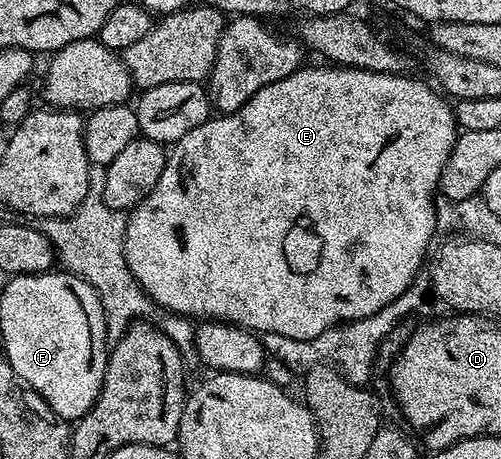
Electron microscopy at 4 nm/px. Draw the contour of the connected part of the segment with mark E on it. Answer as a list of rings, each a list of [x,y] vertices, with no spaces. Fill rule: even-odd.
[[[319,63],[319,64],[323,64],[323,65],[311,65],[311,64],[308,64],[308,65],[307,65],[307,66],[306,66],[306,67],[304,67],[304,68],[301,68],[301,69],[298,69],[298,70],[297,70],[297,71],[293,71],[293,75],[285,75],[285,79],[277,79],[277,83],[269,83],[269,87],[261,87],[261,91],[257,91],[257,95],[253,95],[253,99],[249,99],[249,103],[245,103],[245,104],[244,104],[244,105],[243,105],[243,106],[242,106],[242,107],[240,107],[240,108],[239,108],[239,109],[238,109],[238,110],[237,110],[237,111],[233,111],[233,112],[232,112],[232,113],[224,113],[224,114],[222,114],[222,115],[215,115],[215,116],[212,116],[212,117],[211,117],[211,118],[210,118],[210,119],[208,119],[208,121],[206,121],[206,123],[204,123],[204,125],[198,125],[198,126],[197,126],[197,127],[193,127],[193,131],[189,131],[189,132],[188,132],[188,133],[186,133],[186,134],[185,134],[185,136],[184,136],[184,137],[180,137],[180,138],[178,138],[178,140],[176,140],[176,141],[175,141],[175,142],[174,142],[174,144],[172,144],[172,145],[175,145],[175,146],[173,146],[173,147],[172,147],[172,146],[170,146],[170,149],[169,149],[169,152],[168,152],[168,155],[167,155],[167,162],[166,162],[166,163],[165,163],[165,171],[161,171],[161,179],[157,179],[157,187],[153,187],[153,191],[149,191],[149,195],[148,195],[148,196],[147,196],[147,198],[145,198],[145,199],[144,199],[144,200],[143,200],[143,202],[141,202],[141,203],[140,203],[140,204],[139,204],[139,205],[136,205],[136,206],[135,206],[135,208],[134,208],[134,209],[132,209],[132,210],[130,210],[130,213],[129,213],[129,216],[128,216],[128,219],[127,219],[127,230],[126,230],[126,231],[125,231],[125,259],[126,259],[126,260],[127,260],[127,262],[128,262],[128,263],[129,263],[129,271],[130,271],[130,272],[131,272],[131,274],[133,274],[133,275],[134,275],[134,277],[135,277],[135,278],[137,278],[137,280],[139,280],[139,286],[141,286],[141,288],[142,288],[142,289],[144,289],[144,291],[146,291],[146,293],[147,293],[147,295],[148,295],[148,297],[150,297],[150,298],[151,298],[151,300],[152,300],[152,302],[154,302],[154,304],[155,304],[155,305],[156,305],[156,306],[158,306],[158,308],[159,308],[159,305],[160,305],[160,307],[161,307],[161,308],[160,308],[160,310],[163,310],[163,311],[166,311],[166,312],[169,312],[169,313],[178,313],[178,314],[179,314],[179,316],[181,316],[181,317],[186,317],[186,318],[188,318],[188,319],[196,319],[196,318],[195,318],[195,317],[199,317],[199,318],[198,318],[198,319],[214,319],[214,320],[215,320],[215,321],[216,321],[216,322],[224,322],[224,323],[226,323],[226,324],[228,324],[228,325],[230,325],[230,326],[239,326],[239,327],[240,327],[240,328],[242,328],[242,329],[248,329],[248,330],[250,330],[250,331],[251,331],[251,332],[252,332],[252,333],[254,333],[254,334],[256,334],[256,335],[262,335],[262,334],[264,334],[264,333],[276,333],[276,334],[277,334],[277,335],[289,335],[289,339],[301,339],[301,340],[302,340],[302,341],[304,341],[304,340],[305,340],[305,339],[313,339],[313,338],[314,338],[314,337],[316,337],[316,336],[317,336],[317,335],[321,335],[321,331],[325,331],[325,330],[326,330],[326,329],[331,329],[331,328],[333,328],[333,326],[335,326],[335,325],[341,325],[341,324],[343,324],[343,322],[344,322],[344,321],[356,321],[356,320],[357,320],[357,319],[361,319],[361,318],[362,318],[362,317],[368,317],[368,316],[369,316],[369,315],[373,315],[373,314],[374,314],[374,313],[376,313],[376,312],[377,312],[377,311],[381,311],[381,307],[385,307],[385,306],[386,306],[386,305],[388,305],[388,304],[389,304],[389,303],[393,303],[393,299],[397,299],[397,298],[398,298],[398,297],[399,297],[399,296],[401,296],[401,294],[402,294],[402,293],[403,293],[403,292],[404,292],[404,291],[405,291],[405,290],[406,290],[406,289],[407,289],[407,288],[409,288],[409,286],[411,286],[411,285],[412,285],[412,283],[414,283],[414,282],[415,282],[415,279],[416,279],[416,277],[418,277],[418,276],[420,276],[420,273],[421,273],[421,270],[422,270],[422,269],[419,269],[419,268],[421,268],[421,267],[422,267],[422,265],[423,265],[423,260],[425,260],[425,259],[426,259],[426,257],[427,257],[427,248],[429,248],[429,247],[430,247],[430,245],[431,245],[431,236],[433,236],[433,235],[434,235],[434,233],[437,233],[437,226],[436,226],[436,224],[435,224],[435,202],[434,202],[434,200],[433,200],[433,198],[434,198],[434,197],[435,197],[435,196],[436,196],[436,193],[437,193],[437,190],[438,190],[438,187],[439,187],[439,180],[440,180],[440,179],[441,179],[441,171],[442,171],[442,170],[443,170],[443,168],[444,168],[444,167],[445,167],[445,159],[449,159],[449,151],[453,151],[453,147],[454,147],[454,146],[455,146],[455,139],[456,139],[456,136],[457,136],[457,126],[456,126],[456,123],[455,123],[455,114],[454,114],[454,112],[453,112],[453,109],[452,109],[452,106],[451,106],[451,105],[450,105],[450,104],[449,104],[449,105],[448,105],[448,106],[447,106],[447,105],[446,105],[446,103],[447,103],[447,104],[448,104],[448,102],[447,102],[447,101],[446,101],[446,100],[444,100],[444,98],[443,98],[443,97],[442,97],[442,96],[440,96],[440,94],[439,94],[439,93],[438,93],[438,92],[436,92],[436,90],[435,90],[435,89],[434,89],[434,88],[432,88],[432,86],[431,86],[431,85],[430,85],[430,84],[428,84],[428,85],[429,85],[429,86],[427,86],[427,85],[426,85],[426,83],[425,83],[425,82],[423,82],[423,81],[418,81],[418,79],[417,79],[417,78],[415,78],[415,75],[404,75],[404,74],[401,74],[401,73],[398,73],[398,74],[397,74],[397,75],[385,75],[385,74],[384,74],[384,73],[378,73],[378,72],[377,72],[377,71],[365,71],[365,70],[364,70],[364,69],[349,69],[349,68],[347,68],[347,66],[346,66],[346,65],[337,65],[337,64],[334,64],[334,63]]]

